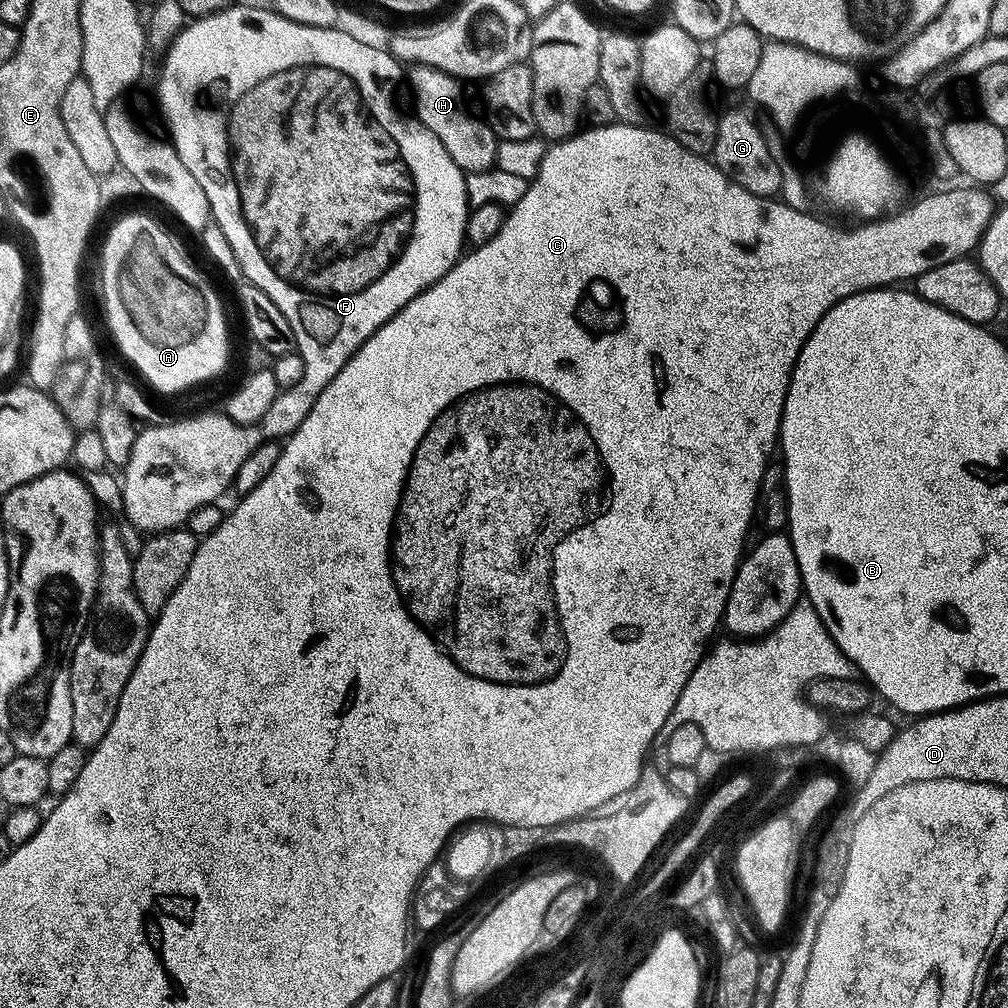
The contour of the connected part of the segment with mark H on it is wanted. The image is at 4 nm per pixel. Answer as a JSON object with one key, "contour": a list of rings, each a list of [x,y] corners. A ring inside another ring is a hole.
{"contour":[[[417,64],[407,73],[406,80],[412,83],[412,100],[416,103],[415,119],[450,154],[450,158],[458,165],[461,172],[484,172],[496,163],[500,140],[496,131],[488,125],[487,119],[479,111],[476,112],[468,105],[468,92],[465,81],[446,74],[437,68],[427,68],[425,64]],[[413,71],[413,72],[412,72]]]}

